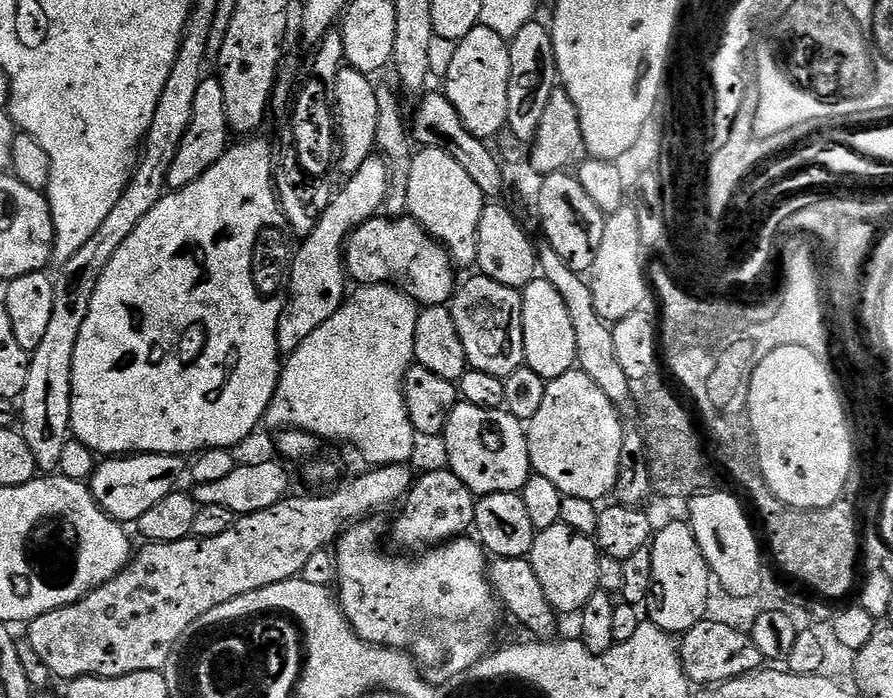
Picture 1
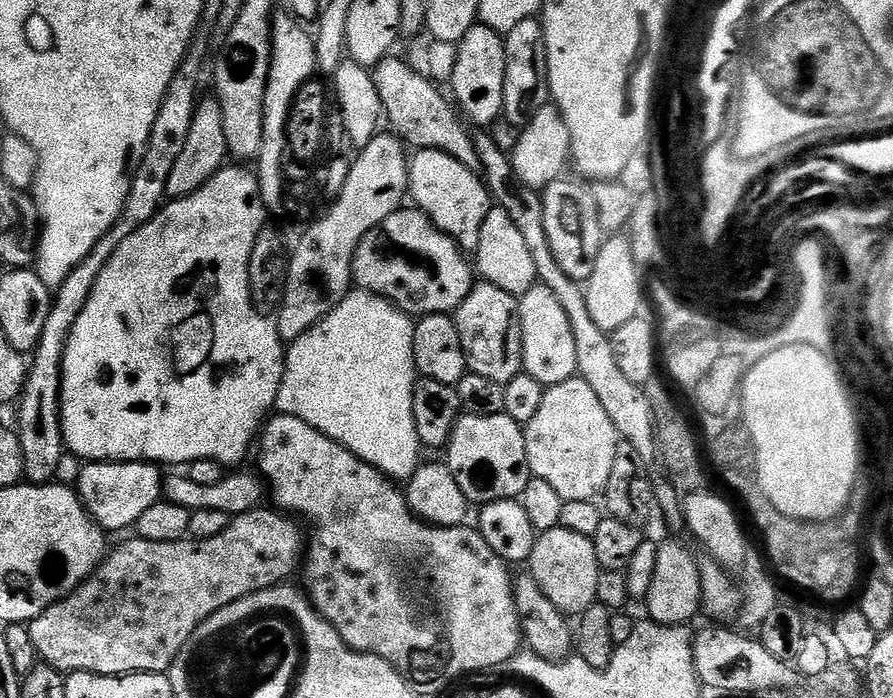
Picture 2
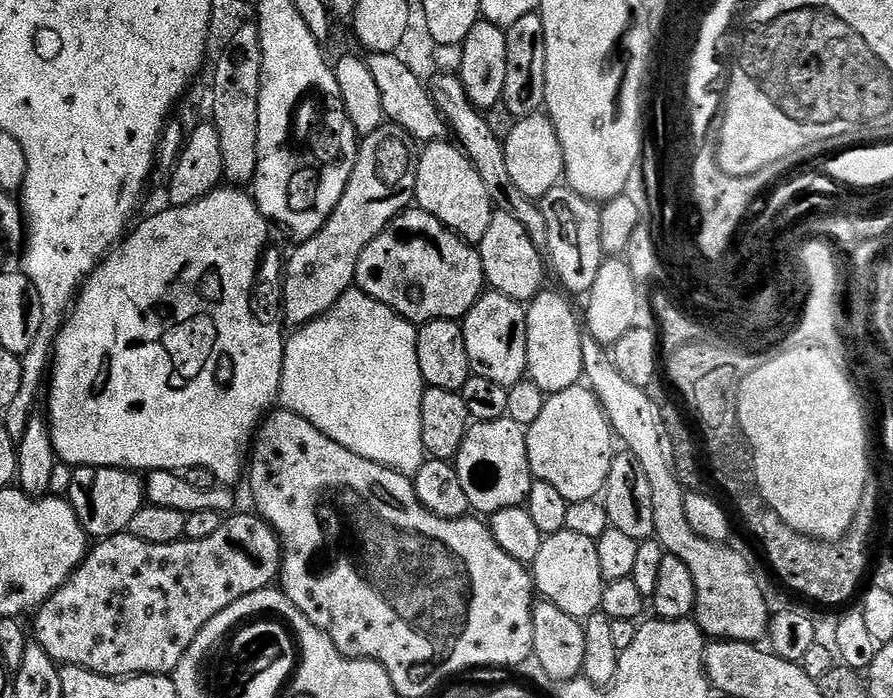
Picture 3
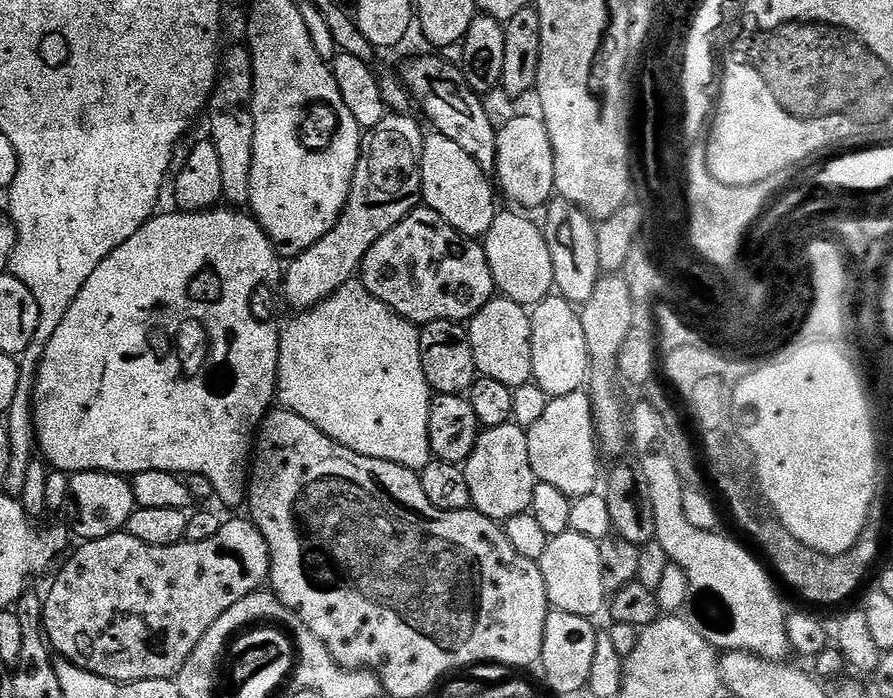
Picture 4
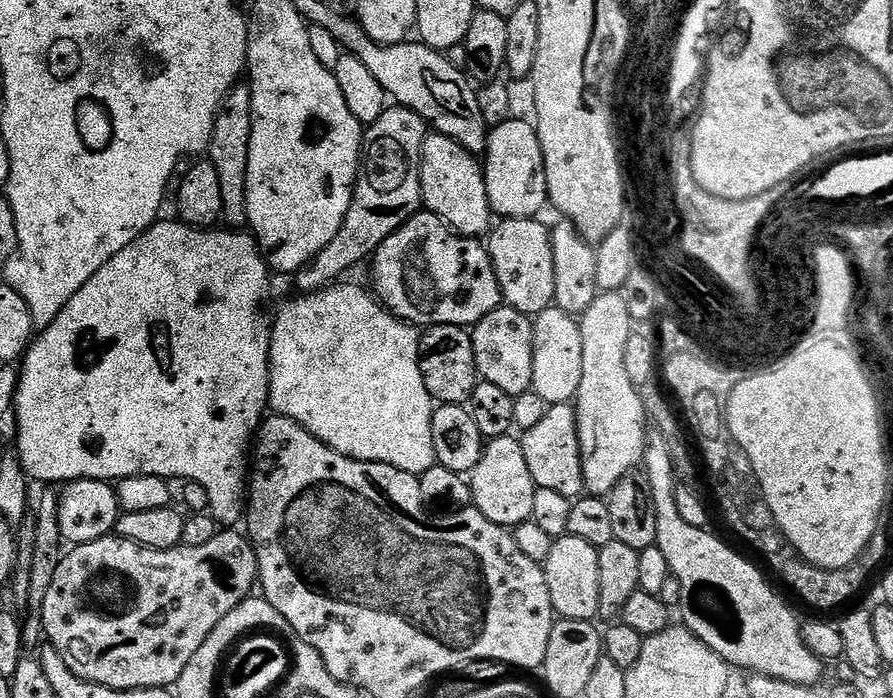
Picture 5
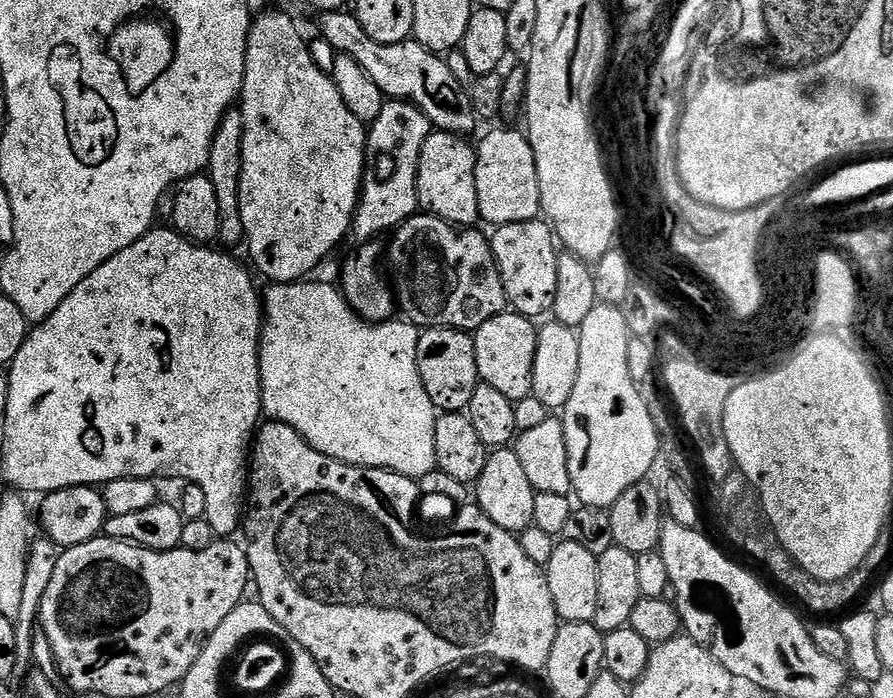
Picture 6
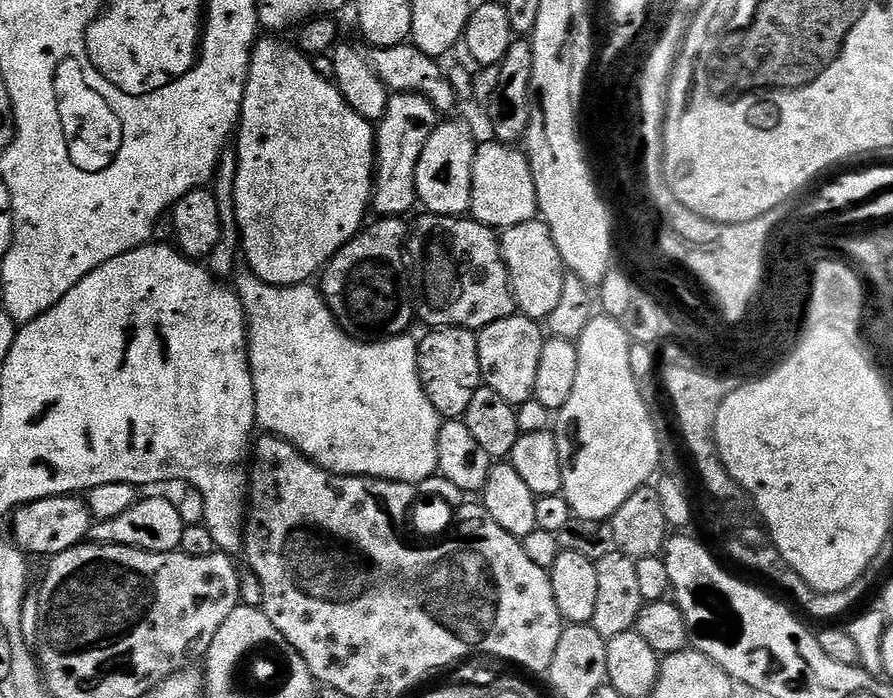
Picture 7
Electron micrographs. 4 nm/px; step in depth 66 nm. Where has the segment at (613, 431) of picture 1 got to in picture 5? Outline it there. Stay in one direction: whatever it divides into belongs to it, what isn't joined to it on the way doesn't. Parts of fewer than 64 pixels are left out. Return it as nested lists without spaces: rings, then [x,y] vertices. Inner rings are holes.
[[[554,404],[546,410],[546,418],[534,426],[534,430],[523,433],[522,443],[526,454],[526,466],[530,466],[530,478],[537,488],[555,490],[558,494],[576,498],[585,491],[582,478],[582,462],[576,429],[576,409],[572,404]]]

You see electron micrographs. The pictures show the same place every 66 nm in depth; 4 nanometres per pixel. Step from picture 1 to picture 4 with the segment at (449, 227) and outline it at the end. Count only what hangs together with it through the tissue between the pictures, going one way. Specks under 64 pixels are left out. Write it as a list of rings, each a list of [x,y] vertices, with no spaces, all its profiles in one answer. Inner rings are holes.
[[[439,134],[424,137],[424,149],[420,152],[420,194],[423,207],[432,210],[454,231],[467,238],[483,238],[498,211],[493,181],[466,150]]]

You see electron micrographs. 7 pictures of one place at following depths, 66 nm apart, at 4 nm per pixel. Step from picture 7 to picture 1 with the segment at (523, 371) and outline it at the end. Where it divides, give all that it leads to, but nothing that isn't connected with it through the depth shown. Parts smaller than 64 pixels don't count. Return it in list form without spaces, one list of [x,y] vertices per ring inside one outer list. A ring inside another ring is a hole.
[[[473,274],[455,289],[450,307],[469,369],[503,378],[525,367],[521,289],[502,286],[502,282],[494,282],[494,278]]]

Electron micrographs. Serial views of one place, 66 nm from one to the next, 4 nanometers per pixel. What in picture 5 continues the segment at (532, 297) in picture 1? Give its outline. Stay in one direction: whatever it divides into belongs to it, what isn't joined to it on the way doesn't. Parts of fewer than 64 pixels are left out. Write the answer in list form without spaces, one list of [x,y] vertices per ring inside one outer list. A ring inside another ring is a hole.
[[[558,307],[547,308],[532,320],[534,330],[534,378],[532,391],[549,404],[572,404],[578,394],[578,386],[582,386],[582,330],[577,317]]]

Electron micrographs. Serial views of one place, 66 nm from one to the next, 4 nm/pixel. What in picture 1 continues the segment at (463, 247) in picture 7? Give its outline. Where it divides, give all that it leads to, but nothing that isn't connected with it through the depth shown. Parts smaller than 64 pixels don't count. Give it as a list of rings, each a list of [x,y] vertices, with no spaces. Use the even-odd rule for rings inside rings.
[[[377,214],[360,224],[344,245],[344,266],[347,275],[357,280],[357,285],[391,283],[423,307],[447,305],[456,289],[451,256],[409,216],[392,219]]]

